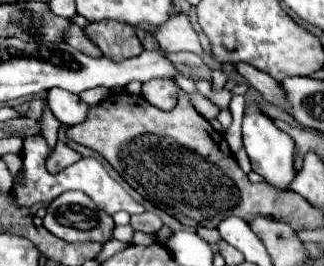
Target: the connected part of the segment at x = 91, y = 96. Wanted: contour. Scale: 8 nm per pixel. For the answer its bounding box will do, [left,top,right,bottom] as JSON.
[79,87,109,105]

